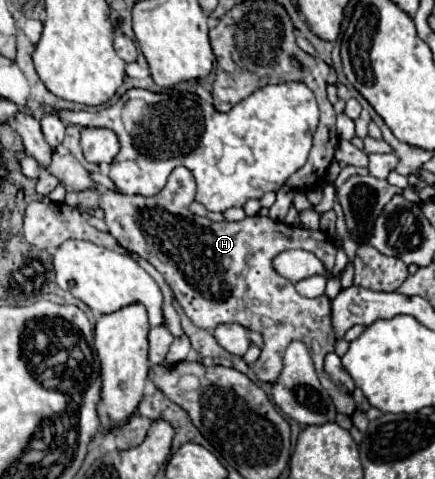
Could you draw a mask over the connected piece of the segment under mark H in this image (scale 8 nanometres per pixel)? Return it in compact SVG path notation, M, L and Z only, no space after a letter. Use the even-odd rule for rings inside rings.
M176 168L170 174L164 190L160 190L158 194L154 194L154 196L140 196L140 194L126 196L126 194L120 194L114 190L104 190L100 196L100 208L104 210L104 222L108 224L108 232L124 248L142 256L146 262L150 262L166 278L176 300L180 302L180 306L184 308L188 318L198 328L212 330L218 324L238 322L240 326L244 326L248 330L256 330L264 336L262 354L250 366L254 370L254 374L258 376L258 380L274 382L282 370L284 350L288 348L288 344L292 340L302 340L308 346L308 352L314 360L318 380L328 390L336 410L346 414L346 416L352 416L352 412L356 408L354 398L346 392L340 392L322 368L324 356L334 350L334 342L336 342L336 334L334 334L332 320L330 320L330 298L326 294L318 296L318 298L300 296L294 290L294 284L290 280L284 280L272 268L272 256L276 256L284 250L290 250L290 248L302 248L306 252L312 252L328 270L334 266L334 256L336 256L336 246L332 244L332 240L322 230L306 230L302 226L290 226L286 222L274 222L268 216L250 216L250 218L244 218L240 222L226 222L226 220L212 222L208 218L200 218L200 216L190 212L190 204L194 200L194 194L196 194L196 184L192 180L192 174L186 168Z

